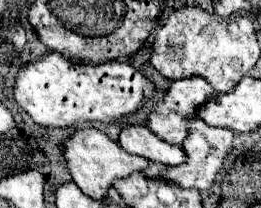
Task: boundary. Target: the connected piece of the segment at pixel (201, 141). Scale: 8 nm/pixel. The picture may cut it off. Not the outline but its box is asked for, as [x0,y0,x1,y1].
[163,118,235,192]

